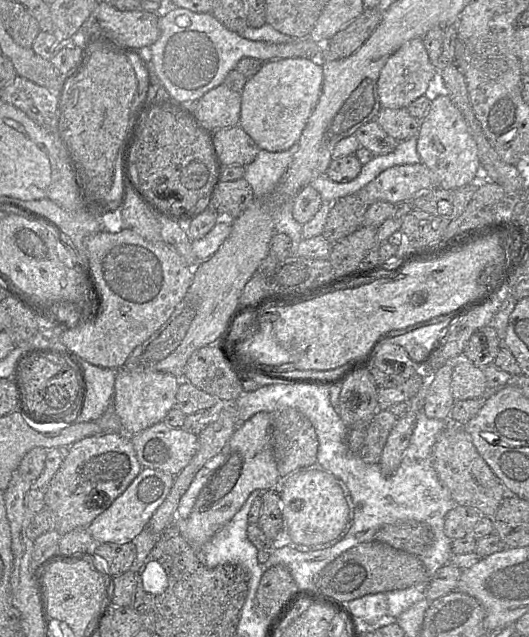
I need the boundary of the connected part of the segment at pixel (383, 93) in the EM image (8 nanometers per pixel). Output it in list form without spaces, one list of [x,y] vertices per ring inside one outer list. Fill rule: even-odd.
[[[423,38],[405,42],[389,57],[380,72],[377,89],[382,108],[407,108],[416,99],[424,96],[428,84],[436,72],[437,69],[429,60]]]

